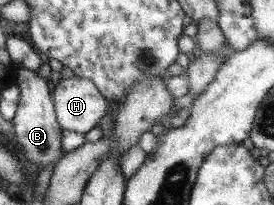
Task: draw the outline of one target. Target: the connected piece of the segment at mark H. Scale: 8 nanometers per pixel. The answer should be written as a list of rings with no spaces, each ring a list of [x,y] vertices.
[[[72,76],[52,84],[54,113],[61,130],[87,133],[112,104],[105,99],[92,81]]]

